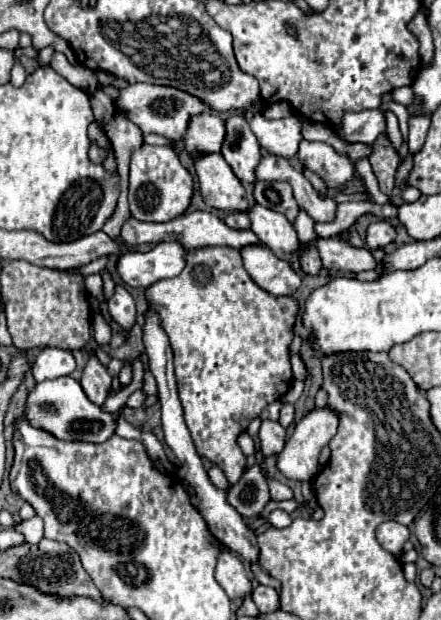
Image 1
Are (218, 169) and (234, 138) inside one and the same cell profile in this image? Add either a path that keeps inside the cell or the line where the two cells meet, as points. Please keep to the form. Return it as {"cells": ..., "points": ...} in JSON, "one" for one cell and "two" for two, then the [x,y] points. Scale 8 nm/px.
{"cells":"two","points":[[220,152],[222,158],[225,158],[225,161],[230,165],[230,170],[233,170],[233,173],[247,186]]}

